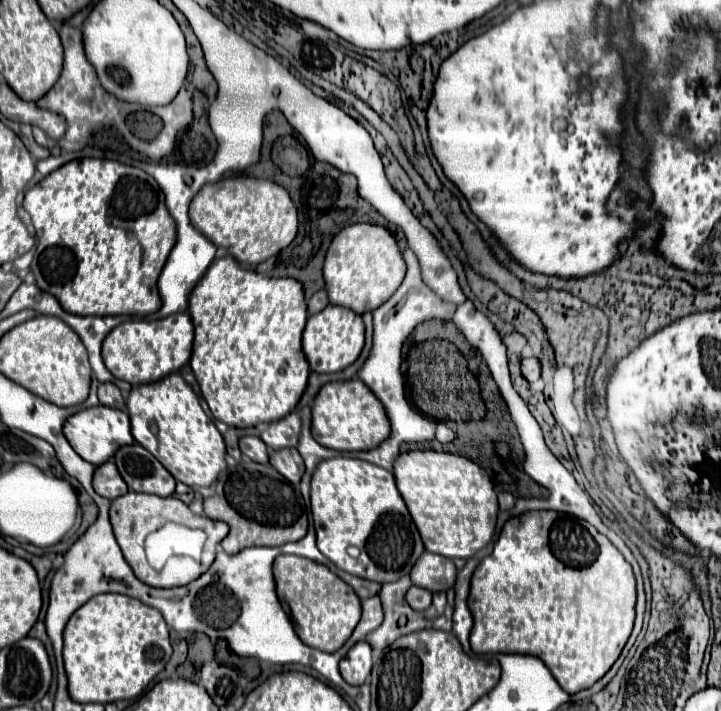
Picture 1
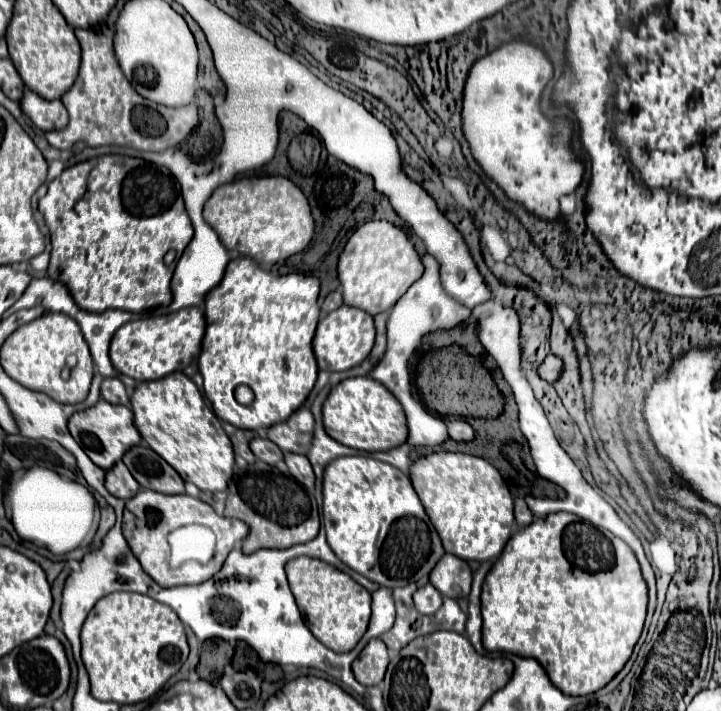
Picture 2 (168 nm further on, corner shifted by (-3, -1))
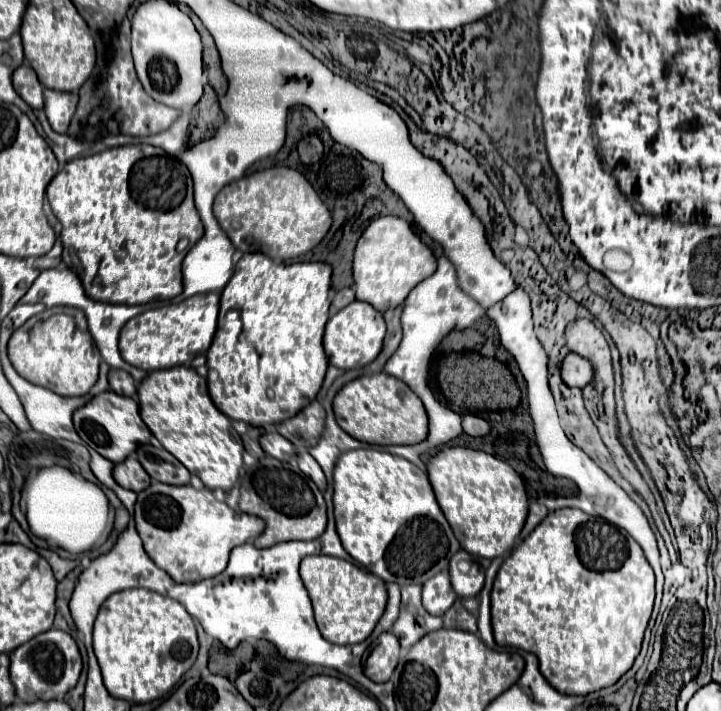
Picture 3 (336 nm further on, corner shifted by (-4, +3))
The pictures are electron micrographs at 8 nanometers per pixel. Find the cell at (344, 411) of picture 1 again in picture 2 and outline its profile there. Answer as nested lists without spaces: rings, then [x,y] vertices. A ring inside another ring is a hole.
[[[370,376],[346,378],[338,386],[334,386],[324,402],[324,428],[330,438],[336,438],[340,444],[364,452],[390,450],[406,442],[408,428],[402,406],[398,400],[376,380]]]

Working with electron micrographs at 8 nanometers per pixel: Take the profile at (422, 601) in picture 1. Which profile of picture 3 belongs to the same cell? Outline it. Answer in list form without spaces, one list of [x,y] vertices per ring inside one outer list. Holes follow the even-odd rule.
[[[441,572],[423,584],[423,606],[429,614],[433,616],[445,614],[455,600],[457,600],[457,594],[451,586],[449,572]]]

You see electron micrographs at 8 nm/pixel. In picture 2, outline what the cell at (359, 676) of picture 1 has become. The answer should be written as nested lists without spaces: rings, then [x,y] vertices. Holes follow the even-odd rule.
[[[374,638],[366,644],[366,648],[356,658],[356,662],[352,662],[352,672],[360,684],[376,686],[384,678],[386,666],[388,666],[386,646],[382,640]]]

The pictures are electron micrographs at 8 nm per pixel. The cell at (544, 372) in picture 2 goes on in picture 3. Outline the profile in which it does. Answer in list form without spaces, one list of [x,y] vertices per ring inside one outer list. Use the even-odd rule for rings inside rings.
[[[571,352],[565,360],[563,360],[563,366],[561,366],[561,378],[563,382],[567,382],[567,386],[577,386],[577,388],[585,388],[589,382],[593,382],[593,364]]]

